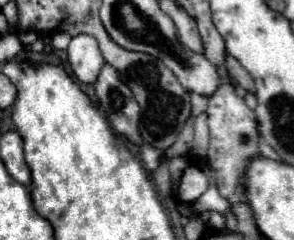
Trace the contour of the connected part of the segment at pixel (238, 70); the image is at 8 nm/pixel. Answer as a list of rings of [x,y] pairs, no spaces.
[[[226,54],[226,72],[228,72],[228,76],[234,78],[244,90],[254,92],[254,80],[252,80],[250,74],[242,68],[242,64],[240,64],[236,58],[232,58],[230,54]]]

